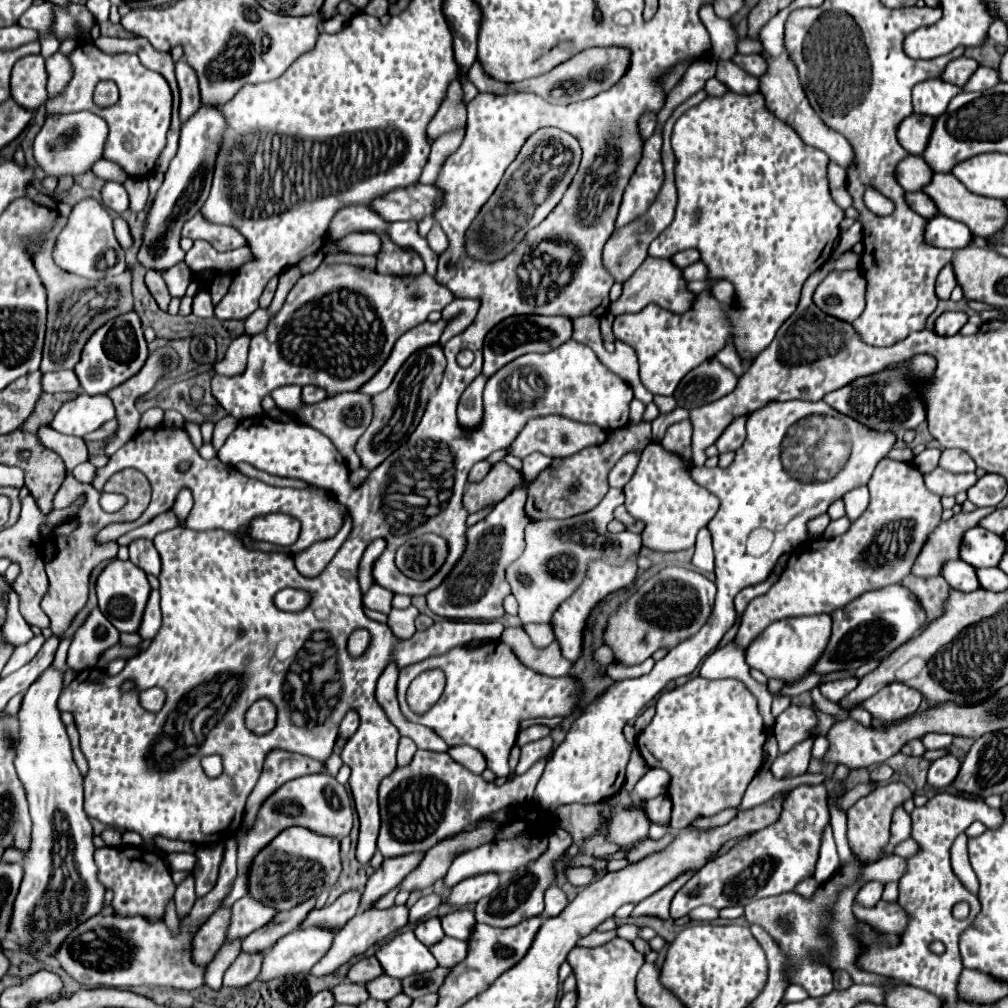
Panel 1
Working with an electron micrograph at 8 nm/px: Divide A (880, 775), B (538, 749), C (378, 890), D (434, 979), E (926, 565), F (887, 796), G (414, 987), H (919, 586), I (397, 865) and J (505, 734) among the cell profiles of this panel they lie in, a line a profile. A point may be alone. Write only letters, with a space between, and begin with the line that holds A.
A
B
C I
D G
E
F
H
J

